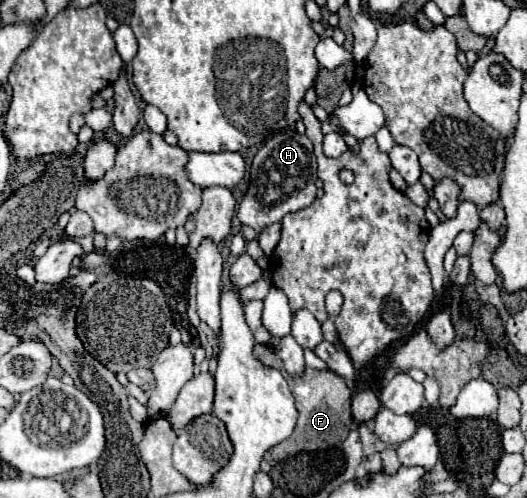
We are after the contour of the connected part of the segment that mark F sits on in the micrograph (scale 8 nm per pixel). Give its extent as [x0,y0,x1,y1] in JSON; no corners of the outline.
[253,345,353,461]

